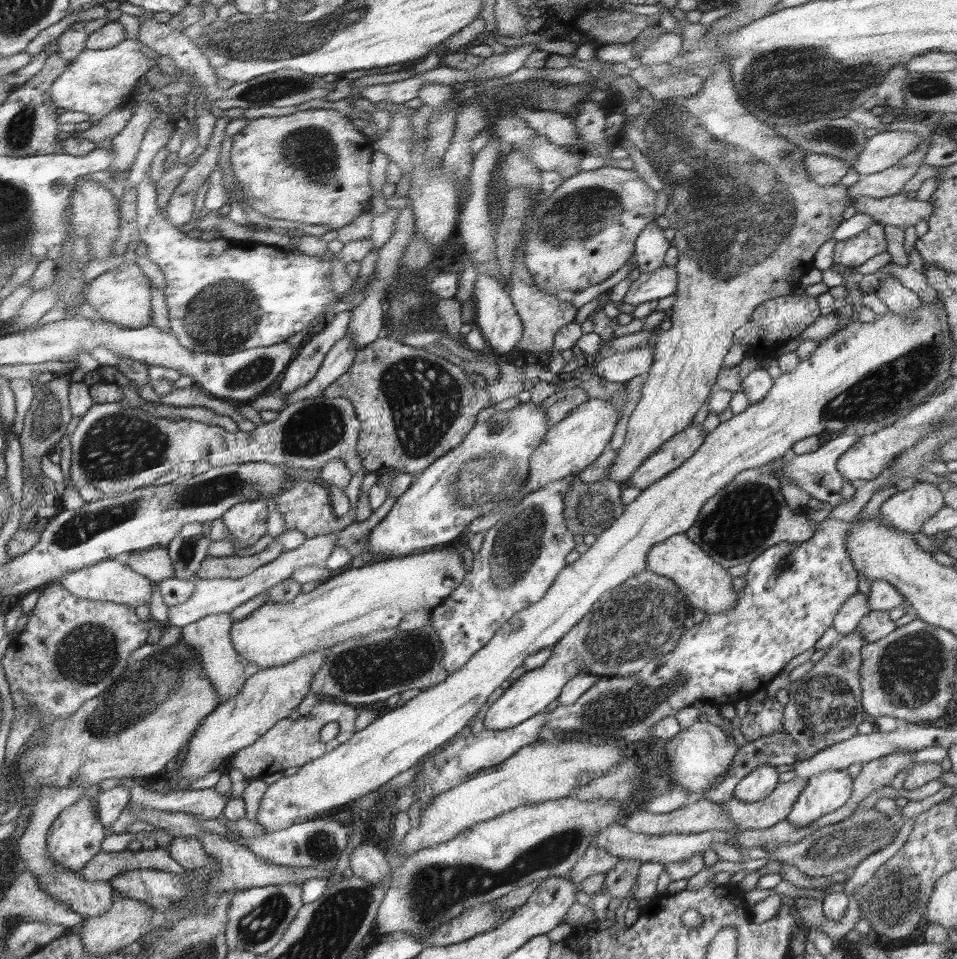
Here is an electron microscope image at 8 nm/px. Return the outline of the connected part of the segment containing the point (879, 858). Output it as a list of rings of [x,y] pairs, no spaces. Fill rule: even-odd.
[[[915,818],[906,821],[890,845],[878,850],[876,853],[870,854],[864,860],[860,861],[860,864],[854,871],[854,875],[845,882],[844,893],[850,897],[855,888],[865,885],[871,880],[878,868],[900,850],[900,847],[906,840],[907,834],[913,830],[914,821]]]

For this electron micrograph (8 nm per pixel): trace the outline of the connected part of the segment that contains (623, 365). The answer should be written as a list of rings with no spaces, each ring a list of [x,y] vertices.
[[[653,342],[638,349],[625,350],[612,356],[598,357],[586,367],[591,367],[596,377],[608,382],[628,383],[632,378],[651,369],[654,361]]]

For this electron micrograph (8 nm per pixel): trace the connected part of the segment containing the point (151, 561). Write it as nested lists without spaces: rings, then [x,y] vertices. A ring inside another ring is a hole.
[[[156,545],[152,548],[134,551],[124,555],[122,561],[132,569],[134,573],[144,576],[154,584],[174,577],[172,559],[167,546]]]

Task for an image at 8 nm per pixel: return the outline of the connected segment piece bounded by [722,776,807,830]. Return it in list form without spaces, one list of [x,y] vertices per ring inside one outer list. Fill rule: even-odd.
[[[796,776],[788,782],[779,782],[779,785],[776,786],[772,794],[758,802],[744,802],[743,800],[738,800],[734,797],[726,804],[722,804],[722,806],[732,817],[736,826],[739,827],[739,830],[767,829],[787,818],[794,807],[796,799],[800,796],[802,790],[806,788],[806,785],[807,779]]]

